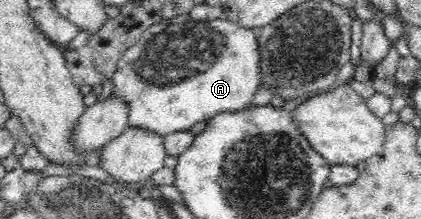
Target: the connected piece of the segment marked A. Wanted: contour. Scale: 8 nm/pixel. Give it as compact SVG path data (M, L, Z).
M225 18L218 20L190 20L179 24L170 24L168 27L158 34L148 36L142 42L138 42L134 46L128 47L128 50L120 56L117 62L117 69L113 76L113 91L111 96L121 98L128 105L128 124L134 128L145 128L150 132L156 133L162 138L174 132L183 132L190 130L194 124L198 122L209 121L213 116L220 112L236 112L249 107L254 98L254 94L261 86L260 78L260 53L257 36L252 28L244 28Z

